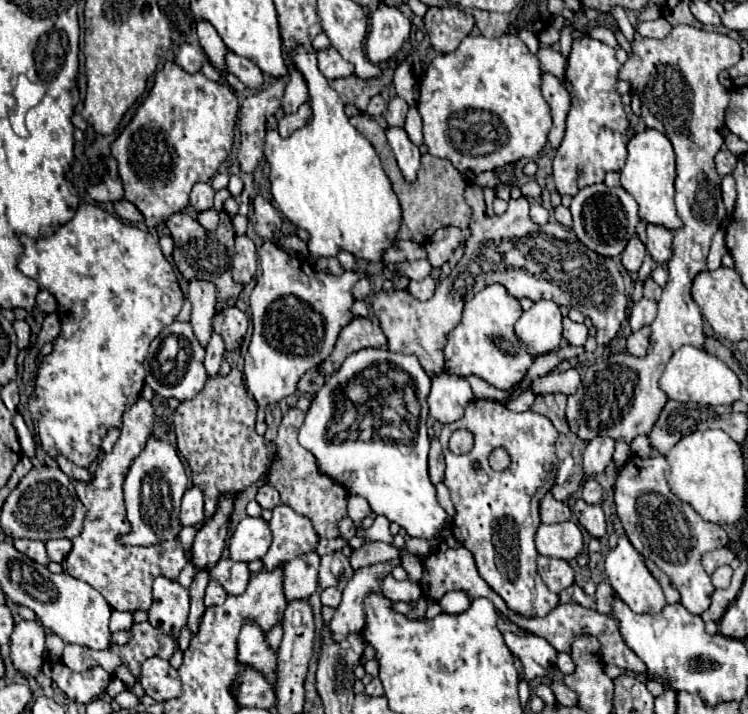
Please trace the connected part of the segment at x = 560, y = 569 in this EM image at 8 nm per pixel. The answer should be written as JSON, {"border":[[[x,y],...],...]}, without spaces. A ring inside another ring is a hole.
{"border":[[[538,556],[538,574],[542,576],[544,584],[560,594],[564,588],[574,584],[574,570],[566,560],[560,558],[548,558],[548,556]]]}

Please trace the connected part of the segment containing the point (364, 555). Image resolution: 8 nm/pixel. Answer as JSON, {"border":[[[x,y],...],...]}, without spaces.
{"border":[[[366,542],[362,548],[354,550],[354,554],[350,556],[352,568],[364,568],[364,566],[372,566],[378,562],[386,562],[386,560],[396,560],[402,554],[400,548],[392,546],[392,544],[384,544],[384,542]]]}

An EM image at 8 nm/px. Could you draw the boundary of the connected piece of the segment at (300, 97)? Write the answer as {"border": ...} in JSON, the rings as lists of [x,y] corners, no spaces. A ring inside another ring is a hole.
{"border":[[[290,68],[288,76],[290,76],[290,80],[286,82],[286,88],[284,88],[282,110],[284,110],[286,114],[292,114],[292,112],[296,112],[304,102],[308,102],[308,88],[306,88],[306,82],[304,82],[302,74],[296,72],[294,68]]]}

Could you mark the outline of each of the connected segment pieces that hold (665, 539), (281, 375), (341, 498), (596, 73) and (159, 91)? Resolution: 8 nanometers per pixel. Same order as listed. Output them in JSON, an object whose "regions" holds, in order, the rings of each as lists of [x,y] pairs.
{"regions":[[[[632,456],[616,474],[614,482],[616,514],[632,546],[644,558],[656,562],[656,566],[678,588],[682,596],[680,602],[684,604],[684,608],[688,608],[688,612],[692,614],[702,614],[708,610],[714,592],[710,576],[702,568],[702,554],[716,548],[724,548],[728,544],[728,534],[724,532],[722,526],[702,520],[692,506],[676,498],[666,484],[664,470],[666,470],[664,456],[652,458]]],[[[264,242],[258,250],[260,260],[260,276],[256,280],[256,288],[250,294],[250,310],[254,334],[248,346],[248,354],[244,358],[244,384],[248,392],[254,396],[258,406],[268,406],[296,392],[298,380],[312,368],[318,368],[332,352],[340,330],[354,318],[350,306],[354,304],[352,286],[364,278],[360,270],[346,270],[342,276],[330,276],[324,272],[316,272],[308,260],[294,258],[286,254],[278,244]]],[[[292,408],[284,416],[284,420],[278,428],[278,438],[276,438],[278,452],[276,452],[276,460],[272,462],[270,472],[268,472],[268,484],[280,492],[282,502],[286,506],[290,506],[296,514],[302,514],[312,522],[316,534],[320,538],[338,538],[336,520],[340,520],[340,516],[346,516],[348,490],[344,486],[340,486],[338,482],[334,482],[324,472],[320,472],[314,454],[298,444],[298,430],[300,430],[302,422],[304,422],[304,412],[298,408]]],[[[588,34],[572,42],[564,76],[566,88],[570,88],[572,94],[572,108],[568,112],[564,140],[554,156],[554,180],[560,196],[576,196],[578,190],[604,182],[608,172],[618,172],[626,162],[630,122],[616,90],[618,70],[620,62],[614,56],[614,48],[608,44]]],[[[166,62],[164,68],[156,72],[148,98],[112,144],[112,156],[116,156],[118,172],[124,180],[124,198],[144,214],[148,228],[156,228],[172,214],[182,212],[188,206],[188,194],[192,186],[196,182],[208,182],[218,172],[218,166],[232,148],[236,114],[238,100],[222,82],[210,82],[202,72],[188,74],[176,62]]]]}

